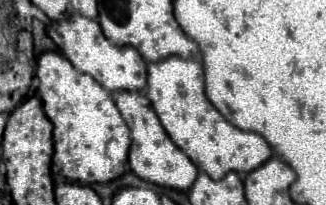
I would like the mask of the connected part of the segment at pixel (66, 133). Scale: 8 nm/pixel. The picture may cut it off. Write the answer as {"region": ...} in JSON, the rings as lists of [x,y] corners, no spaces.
{"region":[[[47,50],[37,58],[35,78],[39,82],[37,96],[41,98],[43,112],[53,124],[53,160],[51,162],[53,162],[53,168],[57,170],[57,176],[73,180],[73,182],[81,182],[81,184],[107,182],[121,176],[131,138],[129,138],[129,128],[125,120],[121,118],[121,112],[117,110],[109,92],[89,74],[75,70],[73,64],[55,50]]]}

